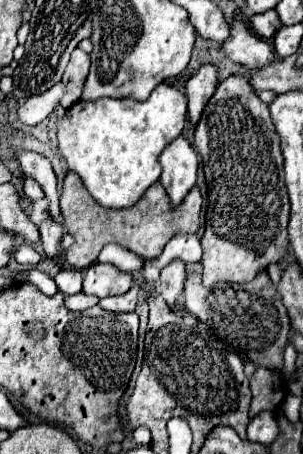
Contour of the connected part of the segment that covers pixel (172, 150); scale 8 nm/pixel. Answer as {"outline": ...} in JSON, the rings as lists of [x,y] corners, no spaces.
{"outline":[[[181,135],[165,147],[165,153],[159,157],[161,163],[161,185],[165,187],[167,195],[171,197],[173,205],[179,205],[187,191],[195,185],[197,181],[197,165],[199,157],[191,143]]]}

